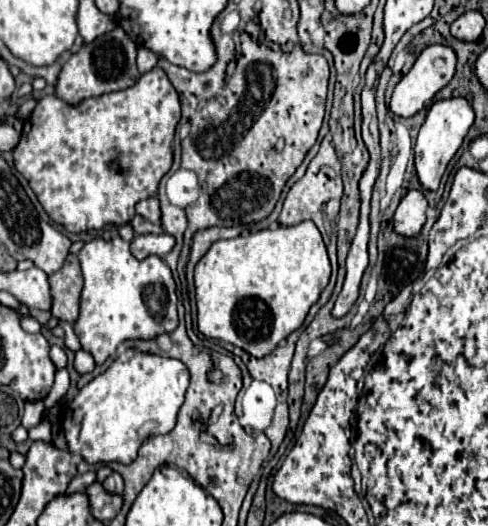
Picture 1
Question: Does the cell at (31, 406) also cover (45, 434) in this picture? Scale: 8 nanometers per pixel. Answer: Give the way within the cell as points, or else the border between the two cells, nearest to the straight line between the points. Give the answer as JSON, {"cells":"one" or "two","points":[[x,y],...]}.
{"cells":"two","points":[[28,430],[40,425],[40,423],[43,420],[43,417],[47,413]]}

